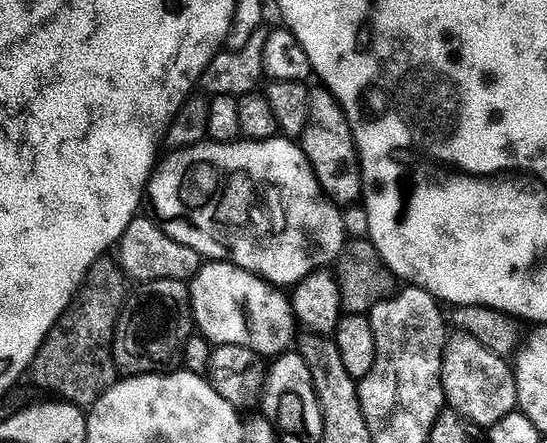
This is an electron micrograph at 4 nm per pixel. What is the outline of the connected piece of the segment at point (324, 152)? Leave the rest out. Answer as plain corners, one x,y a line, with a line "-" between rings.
327,89
319,90
313,90
308,97
310,101
310,117
302,136
304,155
312,162
312,167
316,171
316,180
320,182
320,186
323,187
327,198
340,205
352,203
355,199
357,202
362,195
362,180
360,178
360,156
356,153
356,139
352,135
352,126
349,125
346,113
335,95

